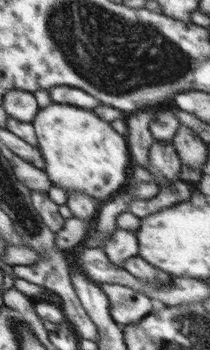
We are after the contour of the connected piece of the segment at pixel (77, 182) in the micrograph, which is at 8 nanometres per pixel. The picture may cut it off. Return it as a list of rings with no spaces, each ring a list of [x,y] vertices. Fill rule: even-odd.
[[[60,103],[40,108],[31,123],[38,138],[37,148],[45,161],[43,170],[53,185],[102,201],[123,190],[131,156],[125,136],[112,129],[110,123],[92,111]]]

